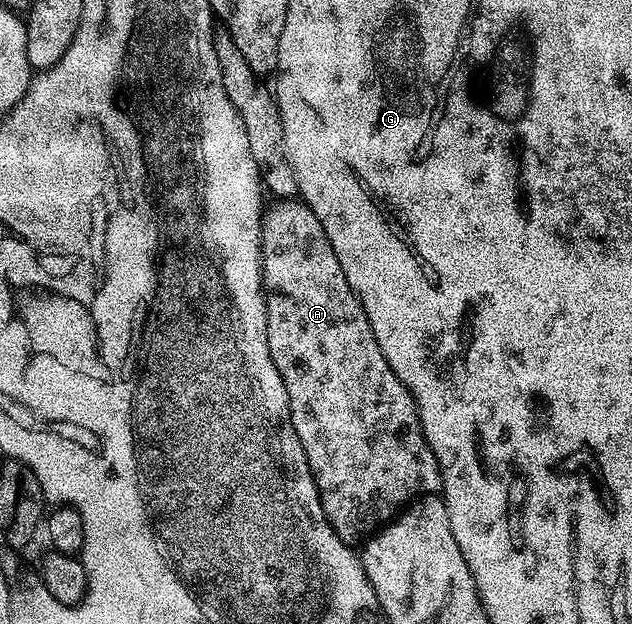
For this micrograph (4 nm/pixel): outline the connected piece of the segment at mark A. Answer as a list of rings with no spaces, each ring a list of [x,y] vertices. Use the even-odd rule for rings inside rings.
[[[276,201],[265,210],[264,225],[262,227],[262,241],[260,242],[260,260],[264,269],[264,286],[270,292],[267,296],[268,301],[268,316],[266,317],[266,325],[268,332],[266,333],[266,341],[270,345],[270,357],[274,357],[274,365],[278,365],[278,373],[282,373],[282,381],[286,385],[286,397],[290,401],[290,421],[294,425],[294,433],[298,433],[298,441],[302,441],[302,449],[306,449],[306,461],[312,470],[314,481],[318,485],[318,493],[322,501],[324,512],[328,520],[342,541],[349,545],[360,545],[372,538],[381,527],[385,526],[403,508],[405,505],[412,502],[413,499],[422,495],[435,495],[441,490],[440,485],[440,466],[434,457],[434,453],[430,449],[430,445],[426,441],[426,437],[422,433],[422,425],[418,417],[418,409],[416,402],[412,400],[412,395],[406,389],[406,385],[402,385],[402,381],[398,381],[398,377],[394,377],[394,369],[390,369],[390,365],[386,365],[386,357],[382,357],[382,349],[378,349],[378,340],[374,337],[374,329],[370,329],[370,321],[366,317],[366,313],[362,309],[362,305],[358,301],[358,297],[350,289],[350,281],[346,281],[346,273],[342,273],[342,265],[338,265],[338,257],[334,253],[334,249],[330,245],[330,241],[326,237],[326,229],[322,229],[322,225],[318,221],[318,217],[314,217],[314,213],[302,201]]]

